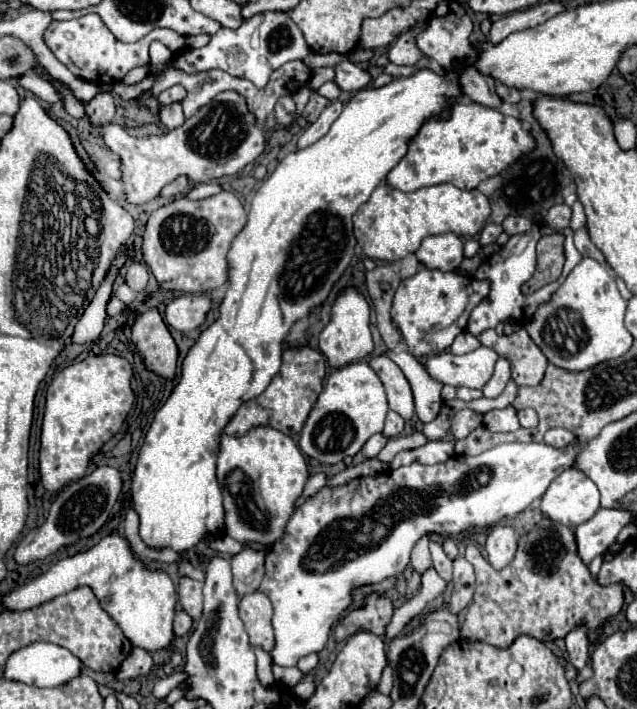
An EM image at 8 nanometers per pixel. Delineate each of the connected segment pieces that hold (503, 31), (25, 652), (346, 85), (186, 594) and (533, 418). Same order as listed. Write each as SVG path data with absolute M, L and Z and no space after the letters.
M547 1L547 3L541 3L541 5L535 5L535 7L529 7L525 11L517 11L513 15L507 15L507 17L501 17L493 23L493 29L491 29L491 35L489 35L489 41L491 43L499 43L503 41L509 33L515 33L515 31L523 31L523 29L529 29L529 27L535 27L535 25L541 25L543 21L559 15L565 11L565 5L557 3L557 1Z
M31 643L7 659L3 677L35 687L59 687L81 671L81 661L65 647Z
M341 61L339 65L335 65L335 83L343 91L355 93L371 83L371 75L361 65L355 65L351 61Z
M181 577L177 593L179 593L179 603L183 605L183 609L193 619L199 619L201 609L203 609L203 583L191 577Z
M521 409L521 411L517 411L517 417L519 417L519 423L521 423L521 427L537 427L537 413L535 413L535 409Z

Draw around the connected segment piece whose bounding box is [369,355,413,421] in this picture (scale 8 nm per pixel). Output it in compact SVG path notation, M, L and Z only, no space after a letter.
M387 355L371 357L369 365L385 385L389 409L397 411L405 421L409 421L413 417L413 395L411 395L409 381L401 373L401 369Z

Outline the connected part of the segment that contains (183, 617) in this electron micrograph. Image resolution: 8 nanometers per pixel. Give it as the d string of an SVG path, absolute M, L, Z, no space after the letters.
M177 611L175 623L173 623L175 635L177 635L177 637L183 637L183 635L187 635L187 633L191 631L191 627L193 627L193 619L191 619L185 611Z

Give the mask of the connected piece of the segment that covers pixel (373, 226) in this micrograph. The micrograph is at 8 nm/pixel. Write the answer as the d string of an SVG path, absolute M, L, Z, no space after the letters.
M381 183L371 199L353 215L353 231L363 253L375 261L397 261L419 249L427 235L455 233L463 237L477 235L489 217L489 199L479 191L463 191L451 183L421 187L413 193L403 193L387 183Z

